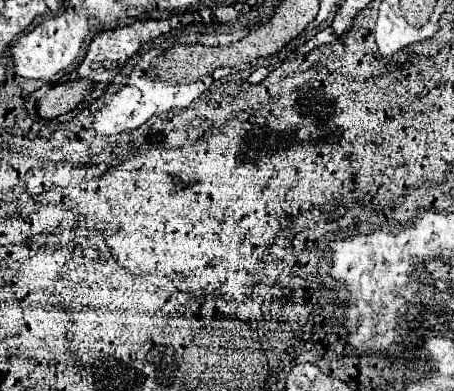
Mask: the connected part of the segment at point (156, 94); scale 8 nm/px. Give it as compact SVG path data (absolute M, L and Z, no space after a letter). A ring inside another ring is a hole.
M134 72L134 78L130 78L130 82L124 82L124 88L120 92L116 92L102 110L96 110L94 130L102 136L118 134L124 130L134 130L134 128L142 126L154 114L190 106L216 80L222 80L222 74L210 74L210 78L198 78L198 82L150 82L150 78L142 78L140 72Z

